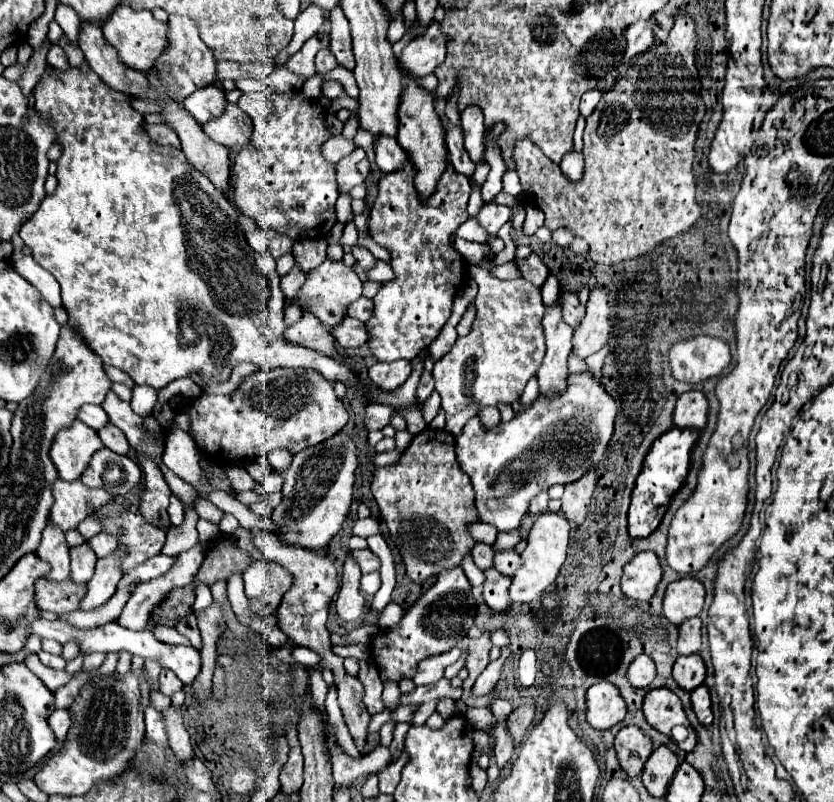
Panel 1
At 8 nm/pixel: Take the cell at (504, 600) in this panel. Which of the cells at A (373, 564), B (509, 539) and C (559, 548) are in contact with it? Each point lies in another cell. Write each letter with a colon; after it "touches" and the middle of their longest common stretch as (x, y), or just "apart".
A: apart
B: apart
C: touches (508, 591)

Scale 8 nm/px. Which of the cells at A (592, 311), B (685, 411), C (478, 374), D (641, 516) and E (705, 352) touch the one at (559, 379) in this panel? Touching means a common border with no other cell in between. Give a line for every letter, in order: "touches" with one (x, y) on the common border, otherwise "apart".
A: touches (571, 341)
B: apart
C: touches (544, 340)
D: apart
E: apart

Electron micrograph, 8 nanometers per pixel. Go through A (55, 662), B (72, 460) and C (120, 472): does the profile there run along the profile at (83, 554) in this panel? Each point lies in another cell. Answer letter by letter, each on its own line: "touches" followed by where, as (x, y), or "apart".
A: apart
B: apart
C: apart

